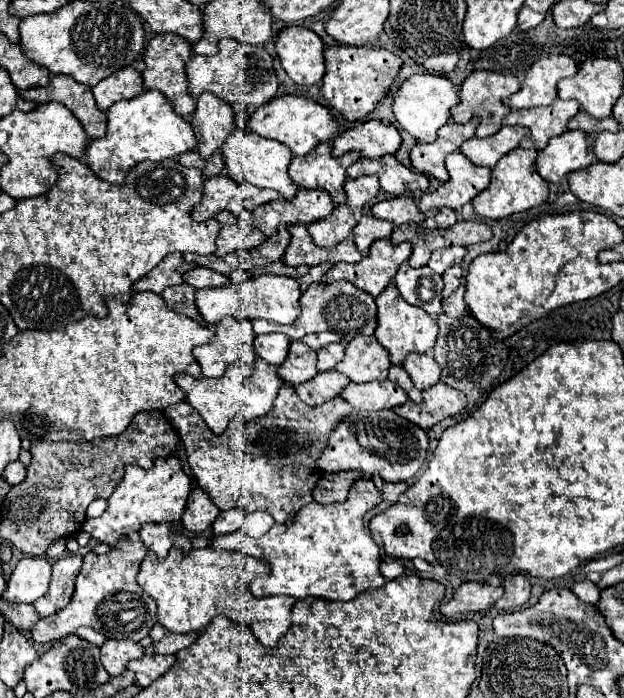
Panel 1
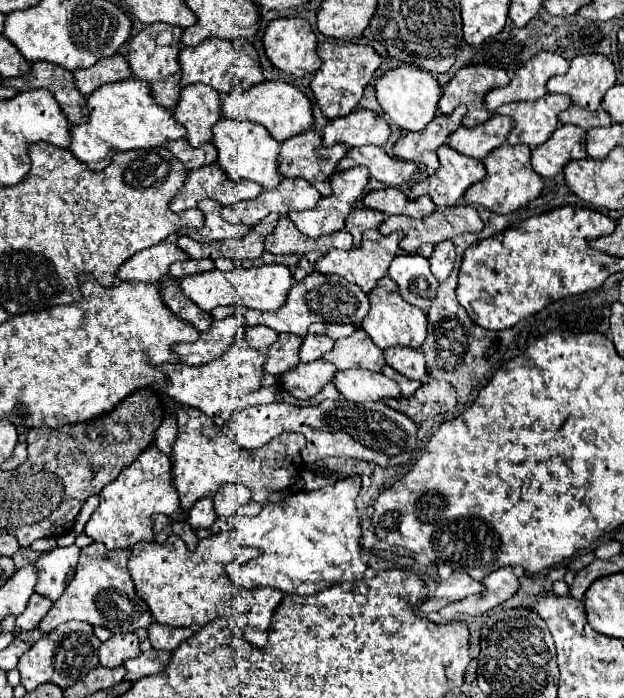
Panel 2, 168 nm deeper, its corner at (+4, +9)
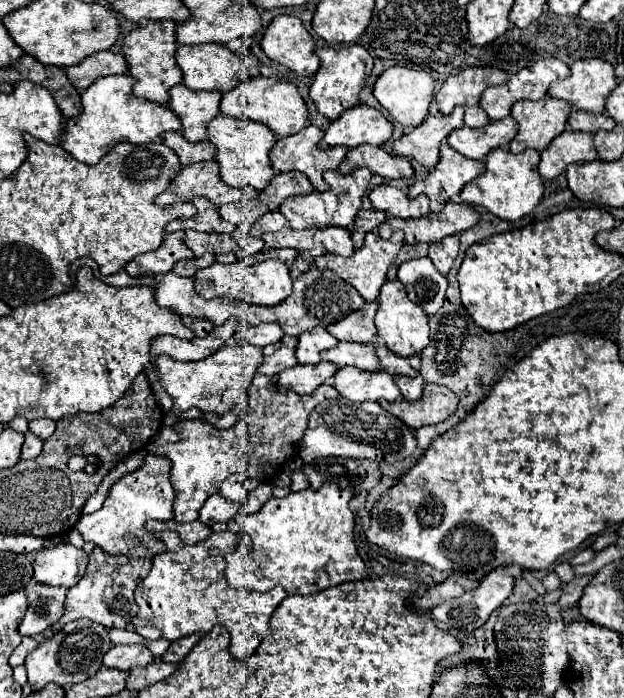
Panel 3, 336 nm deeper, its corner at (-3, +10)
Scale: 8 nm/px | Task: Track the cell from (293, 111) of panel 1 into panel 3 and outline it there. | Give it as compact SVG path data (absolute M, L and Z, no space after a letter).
M264 76L244 80L236 88L226 92L220 102L220 112L224 116L232 116L232 118L256 120L256 122L268 126L278 138L296 134L298 130L302 130L304 126L310 124L308 122L308 108L304 104L302 96L298 94L296 86L292 82L284 82L284 80L274 82L274 78L264 78Z

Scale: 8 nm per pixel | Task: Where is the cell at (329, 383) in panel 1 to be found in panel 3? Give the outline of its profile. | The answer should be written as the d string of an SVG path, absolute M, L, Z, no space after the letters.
M320 362L314 366L298 364L294 368L282 370L278 374L278 384L304 396L304 394L312 394L320 384L324 384L328 378L332 378L334 372L336 372L336 366L332 362Z

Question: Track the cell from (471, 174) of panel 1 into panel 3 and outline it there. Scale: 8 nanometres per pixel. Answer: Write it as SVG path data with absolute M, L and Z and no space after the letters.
M446 142L440 146L440 162L436 168L412 188L414 194L426 194L430 210L438 212L448 200L456 200L462 186L486 172L484 162L470 160L452 150Z

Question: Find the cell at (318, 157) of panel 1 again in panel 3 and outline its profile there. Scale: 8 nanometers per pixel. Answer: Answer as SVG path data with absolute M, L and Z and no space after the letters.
M306 126L304 130L300 130L298 134L292 134L292 136L286 136L286 138L278 138L274 148L270 150L270 164L276 172L292 172L292 170L298 170L302 174L306 174L306 178L310 180L310 184L314 186L314 190L318 192L326 192L328 190L328 184L324 182L322 174L326 170L336 170L340 166L340 162L346 158L346 148L344 146L334 146L334 148L328 148L328 150L322 150L318 148L318 142L322 140L324 132L316 126Z

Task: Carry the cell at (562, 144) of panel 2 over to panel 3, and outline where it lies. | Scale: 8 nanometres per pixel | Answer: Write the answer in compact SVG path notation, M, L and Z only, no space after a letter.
M566 130L564 134L556 136L540 156L542 156L542 162L538 170L540 170L540 176L546 180L562 174L568 164L588 162L598 158L592 136L586 132L572 132L572 130Z

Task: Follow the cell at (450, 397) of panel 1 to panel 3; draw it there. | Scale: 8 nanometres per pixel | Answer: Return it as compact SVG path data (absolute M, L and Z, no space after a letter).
M426 384L424 396L416 402L378 402L392 416L400 418L408 428L418 430L422 426L438 424L446 420L458 406L458 398L452 390L438 384Z

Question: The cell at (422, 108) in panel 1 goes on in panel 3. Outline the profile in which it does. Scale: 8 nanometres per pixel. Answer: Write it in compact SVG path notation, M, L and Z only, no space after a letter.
M392 66L378 76L372 92L374 92L374 98L380 102L380 106L388 110L394 120L398 120L402 126L416 128L426 120L430 102L434 100L434 78L424 70Z

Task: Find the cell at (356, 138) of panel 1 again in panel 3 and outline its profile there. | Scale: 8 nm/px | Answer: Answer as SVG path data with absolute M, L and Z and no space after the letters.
M358 104L346 110L338 120L330 122L320 148L332 148L342 144L346 148L356 148L360 144L382 146L392 136L392 124L376 108Z

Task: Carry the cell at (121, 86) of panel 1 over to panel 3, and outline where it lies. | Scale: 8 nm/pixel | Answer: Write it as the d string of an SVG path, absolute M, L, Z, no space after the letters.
M102 50L102 52L88 56L84 62L80 62L76 66L64 68L64 72L66 72L68 80L72 82L72 86L76 86L76 90L82 92L84 88L88 88L94 80L98 80L102 76L126 74L128 64L120 52Z

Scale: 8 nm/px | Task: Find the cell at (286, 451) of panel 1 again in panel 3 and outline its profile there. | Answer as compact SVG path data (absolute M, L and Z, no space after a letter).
M272 384L272 386L266 386L266 388L258 388L258 396L260 396L260 410L258 412L246 412L228 430L214 428L212 424L208 424L204 420L182 420L182 422L176 422L174 426L162 426L162 430L156 434L156 438L146 446L146 452L166 456L172 462L170 482L174 486L174 520L178 520L178 522L194 522L198 518L198 512L200 512L204 500L208 496L216 494L220 490L220 484L230 474L246 472L250 478L258 478L260 482L270 482L276 476L276 470L290 456L298 454L298 446L300 446L298 442L302 440L302 434L304 434L308 418L310 418L308 412L316 404L320 404L322 400L338 398L340 394L336 392L336 388L332 384L322 384L316 392L312 392L308 396L300 396L300 394L294 394L290 390L284 390L284 388L276 386L276 384Z

